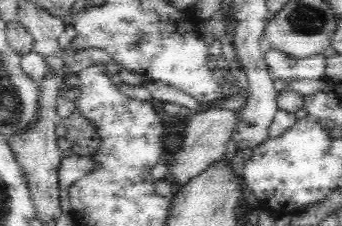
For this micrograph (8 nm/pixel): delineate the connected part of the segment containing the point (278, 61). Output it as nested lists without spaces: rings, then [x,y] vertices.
[[[266,48],[264,60],[268,74],[274,79],[319,81],[323,80],[326,70],[326,57],[323,54],[313,54],[305,59],[297,59],[283,51]]]

